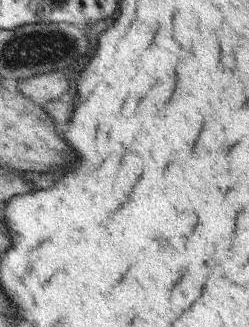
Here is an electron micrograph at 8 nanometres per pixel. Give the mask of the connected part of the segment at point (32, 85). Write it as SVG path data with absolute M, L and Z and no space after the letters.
M51 71L47 74L36 74L34 77L21 79L18 91L32 99L40 106L48 101L60 99L67 92L68 82L62 71Z

